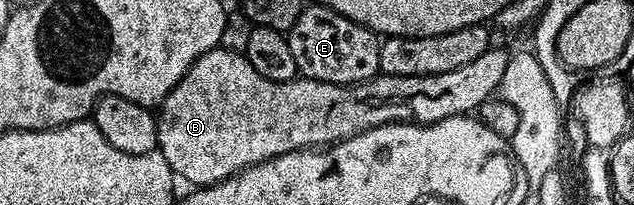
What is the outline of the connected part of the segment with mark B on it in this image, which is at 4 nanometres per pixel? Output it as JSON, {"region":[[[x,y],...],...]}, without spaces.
{"region":[[[216,48],[205,52],[192,64],[189,72],[181,76],[181,80],[157,110],[159,123],[158,150],[169,160],[169,168],[180,179],[183,178],[195,188],[212,186],[240,174],[245,168],[256,166],[270,158],[288,154],[294,150],[310,150],[326,148],[335,143],[357,136],[369,128],[377,128],[386,122],[417,122],[428,126],[430,122],[440,122],[458,114],[470,115],[478,111],[486,98],[492,97],[501,84],[501,76],[505,76],[505,68],[509,64],[511,54],[508,51],[489,48],[473,64],[465,64],[465,68],[453,68],[453,72],[430,74],[429,76],[389,76],[379,74],[368,82],[342,86],[341,84],[325,84],[321,80],[313,80],[296,76],[288,82],[265,80],[253,64],[249,64],[246,53],[237,50]]]}

